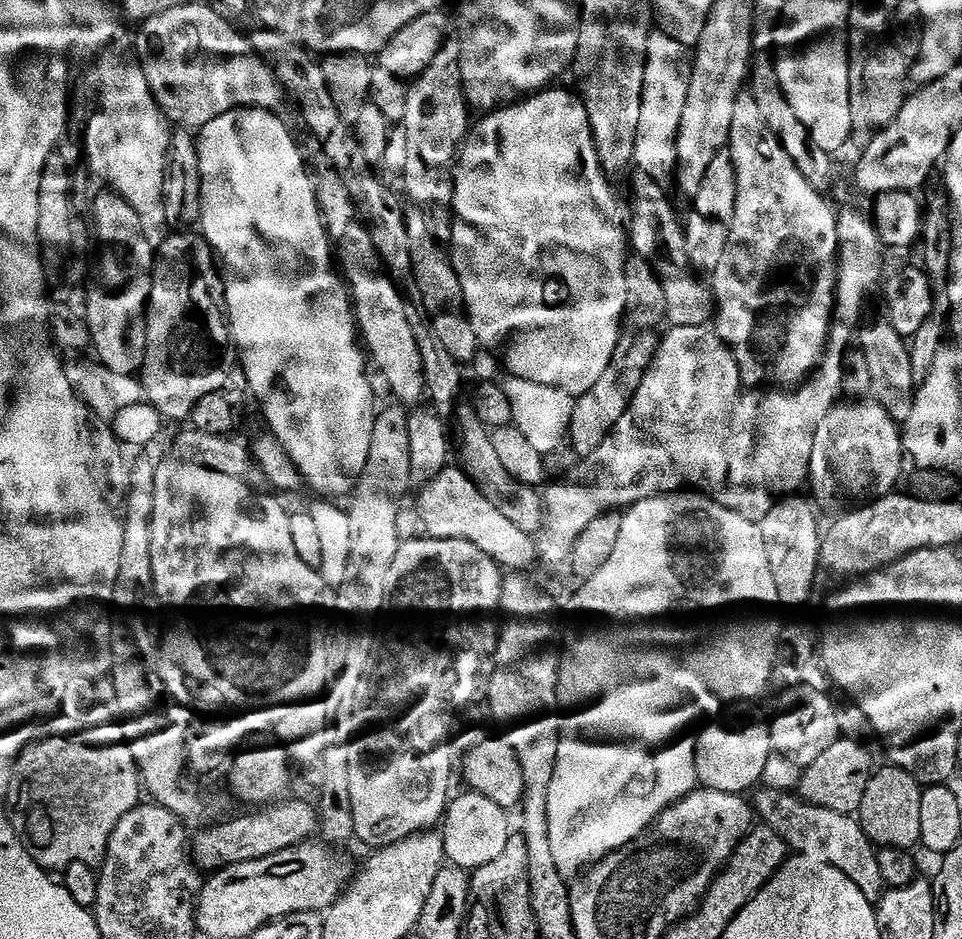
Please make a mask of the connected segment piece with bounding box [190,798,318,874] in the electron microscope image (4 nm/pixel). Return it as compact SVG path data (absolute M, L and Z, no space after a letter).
M293 798L287 799L285 802L279 803L277 806L269 807L265 810L256 810L253 816L240 816L237 820L228 820L225 824L218 824L214 828L205 827L203 830L205 832L195 833L194 839L190 844L190 851L192 853L192 859L197 868L200 869L201 873L211 874L213 872L220 872L224 868L229 868L230 866L238 866L242 862L258 862L258 858L270 858L270 854L278 854L278 850L290 850L294 846L298 846L299 844L311 841L313 837L317 835L318 832L318 812L317 809L311 808L310 805L307 804L304 800L292 800Z

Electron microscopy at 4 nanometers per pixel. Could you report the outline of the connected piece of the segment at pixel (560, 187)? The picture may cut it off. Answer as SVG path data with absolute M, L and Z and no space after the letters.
M552 86L519 102L489 111L480 125L468 133L467 141L456 161L456 189L452 195L451 211L456 212L456 221L450 224L450 255L452 265L462 282L464 306L468 320L474 326L481 349L498 354L499 359L509 362L520 348L518 374L526 382L542 382L542 386L561 388L573 398L579 398L602 378L610 358L614 358L614 346L622 335L622 317L626 306L626 264L630 255L630 232L626 227L626 204L620 201L613 181L600 164L594 134L590 130L590 118L586 106L575 91L563 92L560 86Z

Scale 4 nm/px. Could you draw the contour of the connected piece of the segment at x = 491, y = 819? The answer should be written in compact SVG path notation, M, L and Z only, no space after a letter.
M464 790L457 800L455 797L449 803L442 821L447 863L453 868L475 870L486 866L486 862L494 862L494 858L502 854L510 835L508 816L509 813L502 806L490 802L490 798L471 790Z

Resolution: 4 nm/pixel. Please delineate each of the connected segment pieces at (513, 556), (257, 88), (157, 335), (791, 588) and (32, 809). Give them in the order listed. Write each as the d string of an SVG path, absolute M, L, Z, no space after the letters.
M458 466L443 468L435 476L431 477L423 485L424 488L412 501L405 503L398 514L398 530L400 531L401 541L405 540L465 540L474 542L482 554L486 554L495 564L499 564L504 570L528 570L532 563L537 563L538 553L536 541L526 530L518 530L510 518L505 518L474 486L474 482Z
M186 2L174 10L143 21L139 28L134 45L136 57L158 106L173 125L184 130L199 130L214 122L214 118L222 118L222 114L230 114L239 108L261 108L267 112L283 113L286 93L267 60L252 49L251 39L243 36L233 21L214 14L207 2Z
M176 230L165 238L155 249L156 265L152 271L152 293L148 299L148 329L146 330L146 358L142 369L142 383L144 385L144 398L147 403L153 404L157 410L164 415L165 421L172 420L187 421L198 402L202 401L208 394L215 392L223 393L224 388L233 379L232 371L238 368L238 353L236 343L232 340L232 328L228 325L228 305L224 302L224 278L218 261L213 253L212 247L208 245L203 235L196 230Z
M789 494L776 501L766 518L758 521L762 530L762 542L766 542L766 555L770 571L774 574L774 587L783 607L800 608L812 596L816 588L816 571L821 571L820 541L822 524L816 517L817 505L807 495Z
M116 724L87 728L73 731L73 736L37 739L24 749L12 770L8 819L30 858L45 870L65 870L72 863L99 865L118 822L142 800L132 749L120 744L123 730Z

